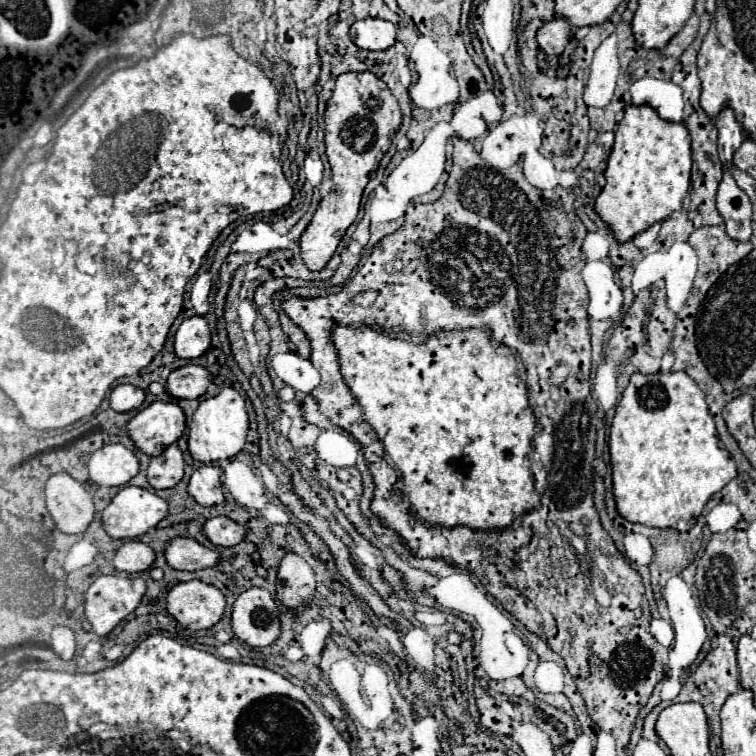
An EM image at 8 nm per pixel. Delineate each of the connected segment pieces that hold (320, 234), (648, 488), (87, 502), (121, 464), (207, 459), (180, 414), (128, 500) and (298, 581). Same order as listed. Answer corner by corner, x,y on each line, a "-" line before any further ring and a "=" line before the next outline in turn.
343,73
337,77
325,111
325,153
333,173
333,189
321,199
315,217
301,235
301,257
311,271
321,271
327,265
347,227
355,221
363,189
389,151
391,139
401,127
401,119
397,99
373,73
=
671,371
671,373
651,373
651,375
643,375
643,373
633,373
631,375
631,383
627,385
627,389
623,391
623,397
617,405
617,413
613,417
611,423
611,435
609,435
609,453
611,453
611,469
613,469
613,493
615,493
615,503
617,503
617,511
621,513
621,517
625,517
627,521
633,523
643,523
649,527
661,527
661,529
677,529
677,531
689,531
695,523
697,517
701,515
705,503
717,493
721,491
731,479
737,477
737,465
733,461
733,457
729,455
729,451
719,449
719,437
717,437
717,429
715,429
715,421
709,413
707,401
705,401
705,393
699,389
699,385
685,373
685,371
=
67,473
51,475
45,485
47,509
61,533
85,533
95,517
89,491
=
111,443
89,459
89,477
97,485
119,487
139,473
139,459
123,443
=
223,387
219,395
207,397
199,403
195,415
189,421
189,453
195,461
201,461
205,465
217,463
223,459
235,457
243,445
249,431
249,415
247,415
247,403
233,387
=
155,401
127,423
127,431
137,449
151,457
159,455
183,435
185,411
177,403
=
123,487
103,511
103,527
113,539
133,539
147,533
167,515
167,501
141,487
=
287,553
281,559
277,575
277,597
287,607
307,605
315,595
315,573
311,565
297,553

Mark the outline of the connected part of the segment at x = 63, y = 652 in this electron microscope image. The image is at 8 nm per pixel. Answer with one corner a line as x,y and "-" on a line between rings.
55,627
51,633
51,649
61,657
61,659
73,659
77,643
75,635
69,627

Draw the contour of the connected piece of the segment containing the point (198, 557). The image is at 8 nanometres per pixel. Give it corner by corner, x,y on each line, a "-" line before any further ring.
177,537
169,541
165,549
165,557
167,563
179,571
199,571
199,569
215,567
221,561
217,551
203,547
195,539
185,539
185,537

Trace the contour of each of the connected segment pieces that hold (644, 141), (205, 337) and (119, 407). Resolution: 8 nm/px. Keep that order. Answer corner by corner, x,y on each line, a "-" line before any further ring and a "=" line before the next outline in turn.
627,105
623,121
617,125
615,143
607,159
607,169
605,169
607,183
595,201
597,213
611,227
615,239
627,241
639,231
649,229
653,223
663,221
673,211
679,211
691,187
691,165
693,165
691,141
689,141
689,131
683,123
661,119
651,105
639,105
639,107
=
199,315
181,323
175,333
175,355
183,359
197,359
211,347
211,329
=
117,385
109,397
111,409
115,409
119,413
139,409
143,401
145,401
145,391
135,385

